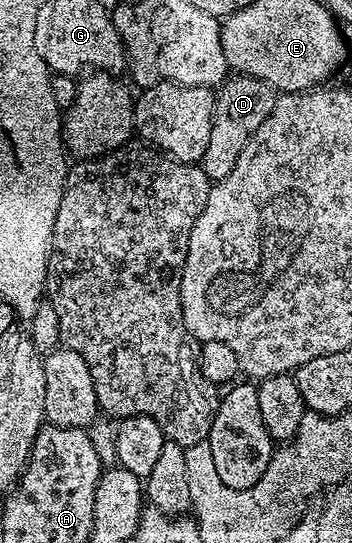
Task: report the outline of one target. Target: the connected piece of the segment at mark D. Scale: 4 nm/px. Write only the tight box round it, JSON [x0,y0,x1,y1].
[201,74,277,181]

